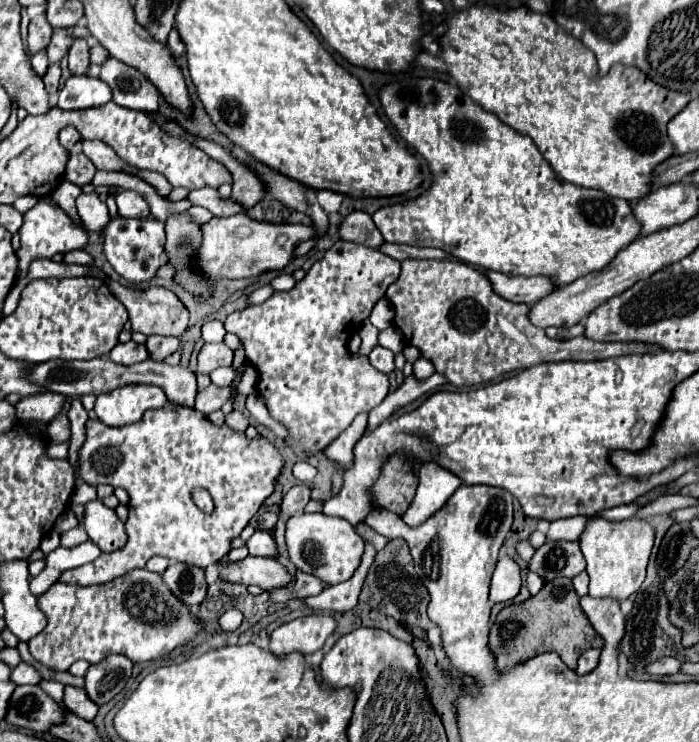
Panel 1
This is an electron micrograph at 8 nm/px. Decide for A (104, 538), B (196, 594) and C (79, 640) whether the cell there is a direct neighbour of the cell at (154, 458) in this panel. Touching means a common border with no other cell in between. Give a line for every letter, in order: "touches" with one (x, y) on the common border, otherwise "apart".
A: touches (124, 544)
B: touches (188, 563)
C: touches (101, 583)

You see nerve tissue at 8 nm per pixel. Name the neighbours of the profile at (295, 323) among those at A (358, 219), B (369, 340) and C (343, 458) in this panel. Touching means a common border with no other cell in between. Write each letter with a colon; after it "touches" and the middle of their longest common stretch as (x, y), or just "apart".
A: touches (359, 243)
B: touches (361, 325)
C: touches (345, 429)

